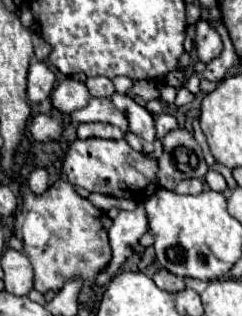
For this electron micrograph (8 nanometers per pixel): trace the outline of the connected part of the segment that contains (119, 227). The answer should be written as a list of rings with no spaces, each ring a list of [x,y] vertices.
[[[138,201],[136,209],[132,211],[120,211],[114,219],[108,237],[112,247],[112,261],[108,265],[108,271],[101,272],[96,277],[93,289],[97,290],[103,285],[108,285],[112,275],[120,269],[120,265],[134,253],[134,247],[138,245],[138,239],[148,231],[148,219],[144,213],[144,203]]]

